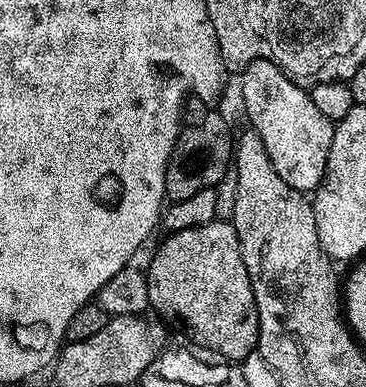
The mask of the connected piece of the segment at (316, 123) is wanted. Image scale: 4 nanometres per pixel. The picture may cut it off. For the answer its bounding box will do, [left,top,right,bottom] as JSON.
[241,59,335,193]

